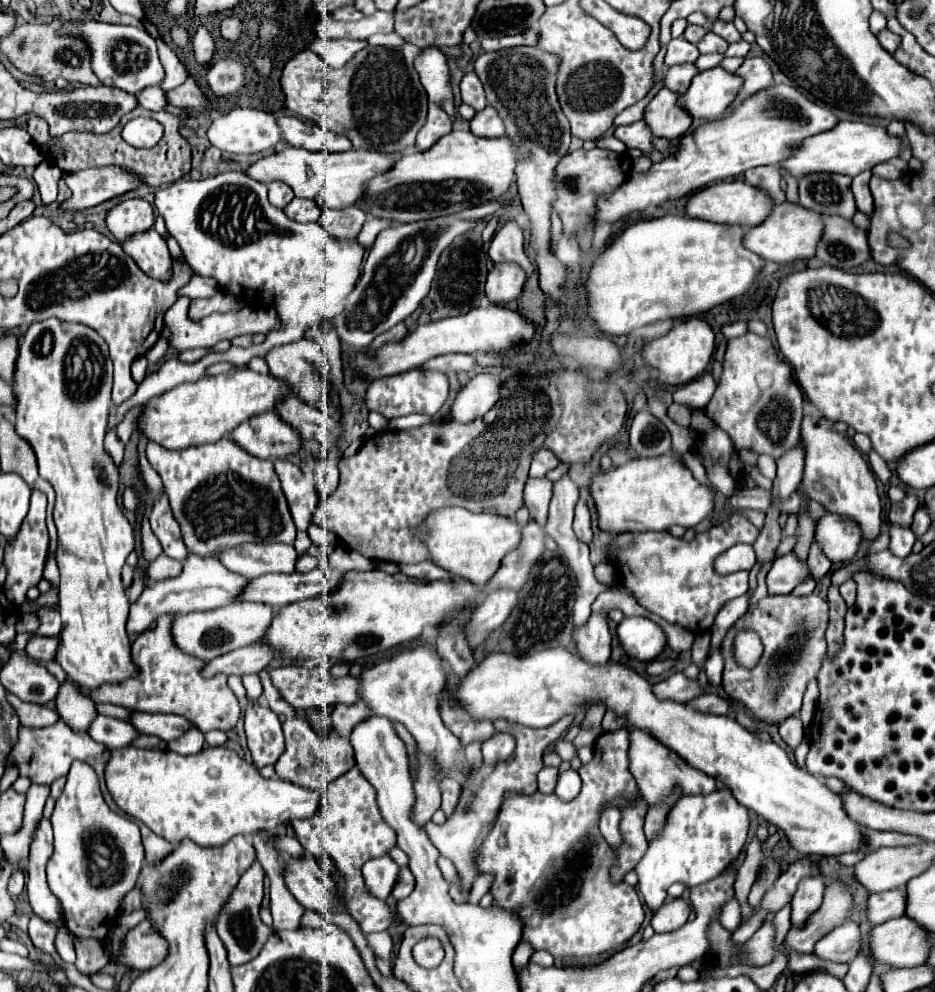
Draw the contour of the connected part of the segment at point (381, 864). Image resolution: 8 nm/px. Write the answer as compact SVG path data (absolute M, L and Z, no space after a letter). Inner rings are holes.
M382 856L382 858L366 862L362 866L366 890L370 890L370 894L374 894L376 898L386 900L398 878L398 870L400 866L390 856Z

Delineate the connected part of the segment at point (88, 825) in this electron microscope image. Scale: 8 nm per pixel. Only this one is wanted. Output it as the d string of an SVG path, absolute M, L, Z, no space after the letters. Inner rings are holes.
M72 762L62 796L52 814L54 854L48 862L48 884L58 896L64 924L76 938L104 940L118 918L122 898L136 886L144 864L144 850L138 826L112 812L102 798L100 782L92 766Z

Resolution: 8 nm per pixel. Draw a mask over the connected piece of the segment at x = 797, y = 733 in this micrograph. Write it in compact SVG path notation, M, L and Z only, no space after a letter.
M790 716L784 722L780 722L780 736L794 750L802 742L802 738L804 738L804 728L802 728L800 718Z

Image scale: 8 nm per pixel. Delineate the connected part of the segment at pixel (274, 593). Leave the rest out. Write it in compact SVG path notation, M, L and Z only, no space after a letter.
M316 568L306 574L294 572L294 574L264 574L260 578L254 578L244 594L238 598L242 602L264 602L276 608L314 598L318 594L330 592L344 574L338 574L338 570L330 568Z

